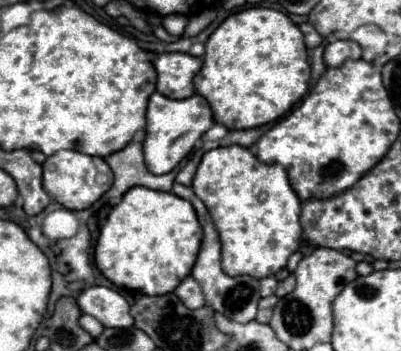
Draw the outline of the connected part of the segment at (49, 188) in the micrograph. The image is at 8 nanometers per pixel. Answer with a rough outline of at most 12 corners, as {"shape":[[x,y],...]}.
{"shape":[[58,151],[42,163],[44,191],[88,209],[112,187],[102,157]]}

